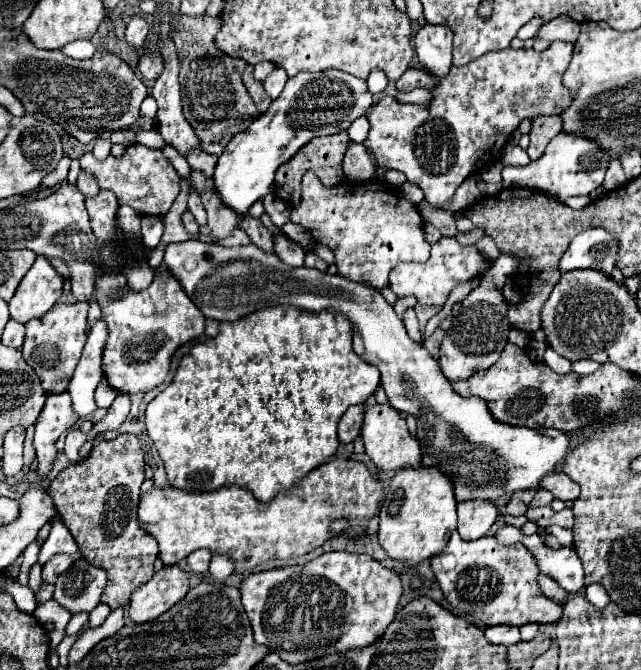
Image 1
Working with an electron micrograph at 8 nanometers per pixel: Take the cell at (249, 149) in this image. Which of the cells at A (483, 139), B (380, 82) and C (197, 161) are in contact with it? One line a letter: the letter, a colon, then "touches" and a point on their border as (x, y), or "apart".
A: touches (371, 105)
B: touches (368, 89)
C: touches (214, 166)

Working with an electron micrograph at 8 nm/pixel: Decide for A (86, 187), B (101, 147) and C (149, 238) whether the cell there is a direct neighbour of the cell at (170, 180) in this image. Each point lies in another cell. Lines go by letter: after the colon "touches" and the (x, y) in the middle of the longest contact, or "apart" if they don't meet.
A: touches (93, 178)
B: touches (99, 159)
C: touches (151, 214)

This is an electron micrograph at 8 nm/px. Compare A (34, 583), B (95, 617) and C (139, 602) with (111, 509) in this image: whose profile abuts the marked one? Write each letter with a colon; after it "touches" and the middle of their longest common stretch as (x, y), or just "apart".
A: apart
B: touches (106, 604)
C: touches (139, 587)

